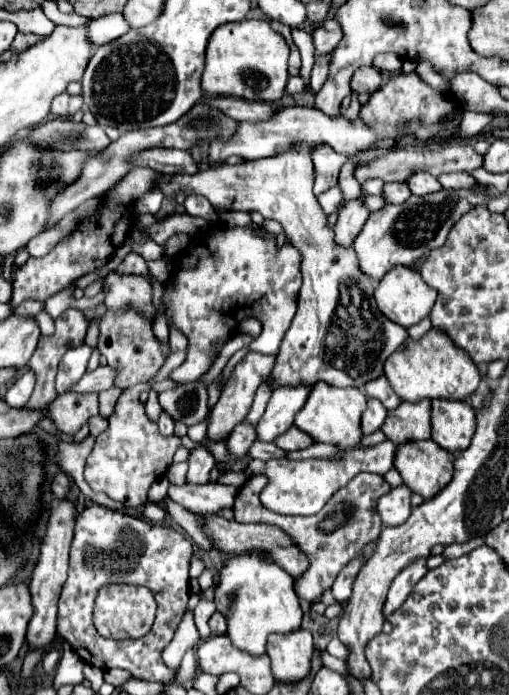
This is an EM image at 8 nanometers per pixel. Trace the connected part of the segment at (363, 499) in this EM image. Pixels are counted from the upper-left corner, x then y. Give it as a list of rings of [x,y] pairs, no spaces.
[[[362,472],[354,476],[342,490],[336,490],[330,502],[326,502],[326,506],[316,516],[282,516],[270,512],[260,504],[258,498],[262,492],[262,484],[262,476],[250,476],[242,484],[242,488],[238,490],[238,502],[234,502],[234,520],[244,524],[272,524],[286,532],[296,542],[296,546],[300,546],[302,554],[306,554],[310,562],[308,570],[294,580],[294,590],[298,598],[306,602],[316,602],[326,590],[330,590],[338,572],[352,558],[358,558],[366,544],[378,540],[378,534],[382,530],[382,518],[376,510],[376,502],[382,494],[390,492],[390,484],[380,474]]]

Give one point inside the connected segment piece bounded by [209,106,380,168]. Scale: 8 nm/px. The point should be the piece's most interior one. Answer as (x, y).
(292, 124)

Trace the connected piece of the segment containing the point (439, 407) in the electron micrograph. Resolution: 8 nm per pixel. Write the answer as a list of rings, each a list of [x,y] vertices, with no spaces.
[[[432,400],[432,440],[448,452],[470,446],[476,430],[474,408],[466,402]]]

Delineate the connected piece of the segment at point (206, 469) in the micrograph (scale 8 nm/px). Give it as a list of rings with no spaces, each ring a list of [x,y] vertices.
[[[200,446],[196,448],[192,454],[190,454],[190,468],[188,468],[188,482],[192,484],[206,484],[210,482],[210,470],[214,468],[214,456],[210,454],[210,450],[206,446]]]

